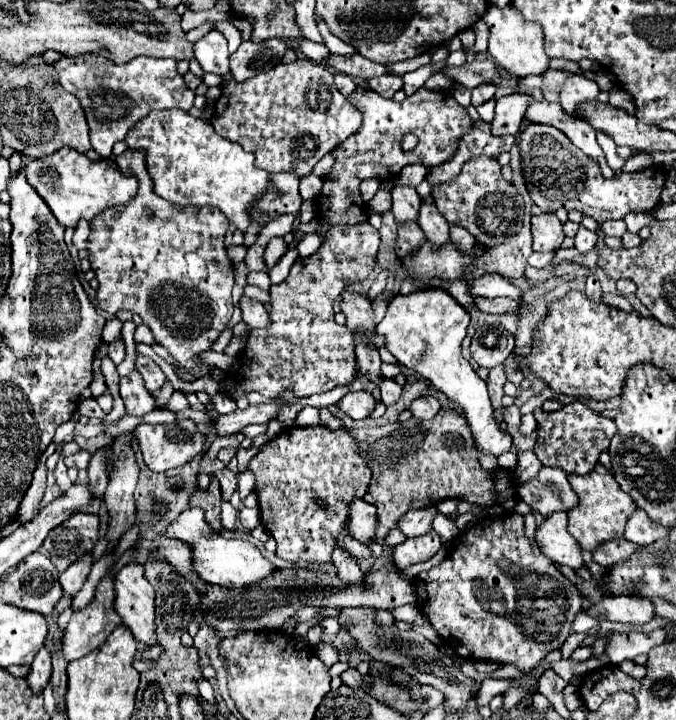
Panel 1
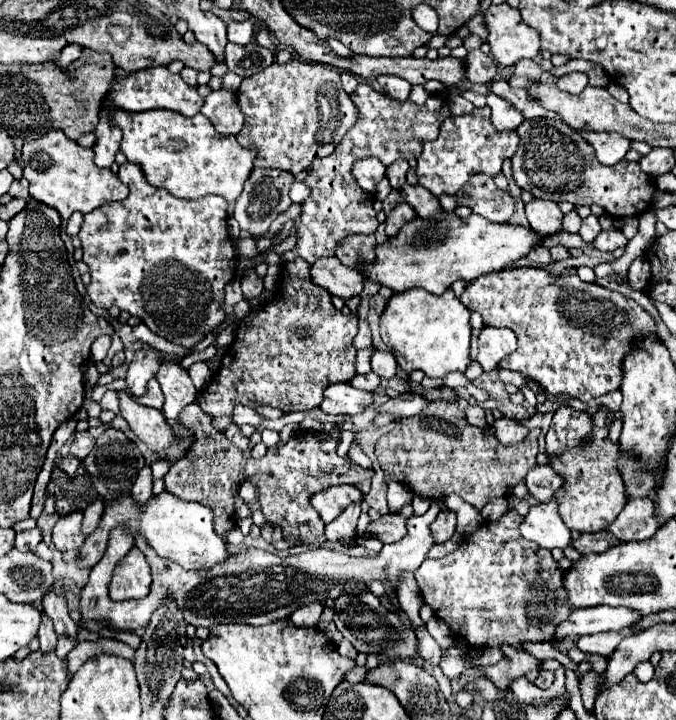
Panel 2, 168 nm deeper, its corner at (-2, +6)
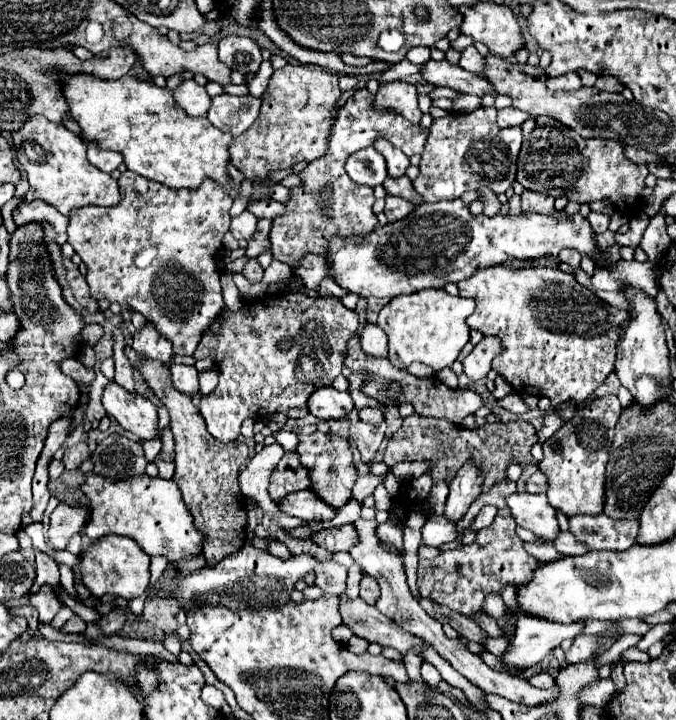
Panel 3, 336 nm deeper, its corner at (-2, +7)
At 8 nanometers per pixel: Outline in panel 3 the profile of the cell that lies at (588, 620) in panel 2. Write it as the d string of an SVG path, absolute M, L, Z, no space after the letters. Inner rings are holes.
M508 585L504 591L502 591L502 599L504 603L514 611L516 615L516 637L514 641L510 643L510 649L506 651L506 655L502 657L502 661L508 665L508 667L516 667L520 671L540 663L550 651L554 651L564 639L574 639L578 635L584 633L584 621L576 621L576 623L570 623L570 625L562 625L562 623L556 623L556 621L546 621L542 617L528 617L528 613L522 613L522 609L518 609L518 603L516 599L512 597L512 587Z

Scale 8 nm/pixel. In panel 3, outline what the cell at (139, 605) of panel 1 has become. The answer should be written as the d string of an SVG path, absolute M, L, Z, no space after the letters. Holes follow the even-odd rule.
M108 535L92 543L82 553L80 571L82 571L84 585L92 591L96 599L100 599L106 593L120 595L124 599L134 599L134 597L140 597L150 583L150 557L130 537Z

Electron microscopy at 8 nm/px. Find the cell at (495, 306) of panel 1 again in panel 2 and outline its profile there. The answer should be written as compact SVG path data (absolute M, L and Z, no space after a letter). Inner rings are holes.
M506 268L484 274L464 288L460 302L482 316L484 326L510 328L518 338L518 348L500 362L500 368L520 372L532 382L544 386L548 394L568 394L582 402L616 390L622 382L622 358L632 350L634 342L646 334L656 334L656 324L650 314L632 298L612 292L592 282L582 282L578 276L554 276L544 268Z

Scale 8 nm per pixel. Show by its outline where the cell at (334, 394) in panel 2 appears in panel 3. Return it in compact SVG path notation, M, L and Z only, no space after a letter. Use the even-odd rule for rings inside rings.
M334 387L314 391L308 401L308 411L322 421L342 419L352 409L354 409L354 401L352 401L350 393L340 393Z

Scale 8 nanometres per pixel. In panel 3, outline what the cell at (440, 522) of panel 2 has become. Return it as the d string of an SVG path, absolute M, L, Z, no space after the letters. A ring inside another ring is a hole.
M466 463L450 483L450 495L446 499L444 511L446 519L454 523L460 521L468 511L468 507L472 505L472 501L480 495L480 489L482 489L480 471L472 463Z

